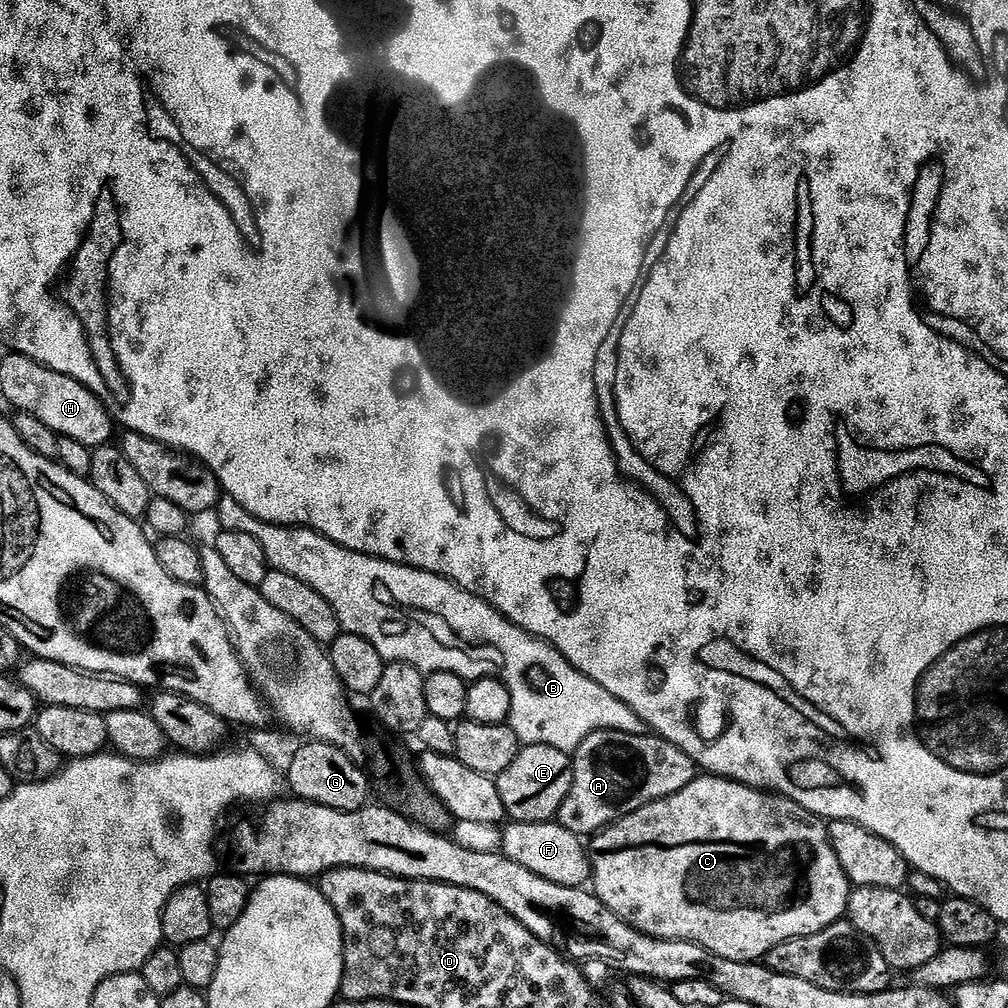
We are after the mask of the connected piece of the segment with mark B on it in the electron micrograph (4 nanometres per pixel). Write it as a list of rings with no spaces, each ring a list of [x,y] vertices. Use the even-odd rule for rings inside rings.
[[[227,494],[220,497],[219,512],[219,527],[223,531],[250,534],[250,538],[256,539],[258,546],[262,546],[269,569],[294,574],[294,578],[318,590],[318,594],[322,594],[322,598],[330,602],[334,614],[340,619],[341,629],[366,638],[370,646],[374,646],[374,650],[382,654],[385,662],[409,664],[425,674],[458,674],[469,682],[485,678],[501,680],[510,690],[510,714],[507,723],[520,739],[521,745],[554,746],[554,750],[572,754],[582,741],[595,732],[645,735],[644,720],[638,718],[618,698],[614,698],[614,694],[602,690],[598,682],[583,676],[559,650],[543,640],[529,636],[517,624],[511,624],[496,608],[464,588],[459,588],[451,580],[444,580],[417,568],[408,568],[405,564],[379,560],[376,556],[365,556],[363,552],[343,548],[341,544],[327,540],[311,528],[267,524],[265,520],[257,520],[250,515],[235,498]]]

